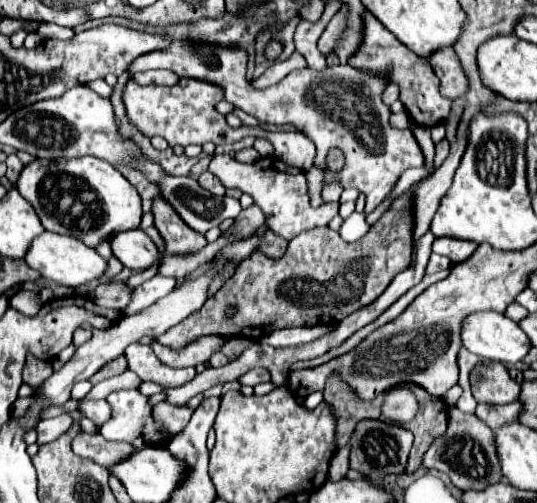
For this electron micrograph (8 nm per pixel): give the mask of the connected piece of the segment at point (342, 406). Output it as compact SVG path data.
M341 378L327 380L327 386L323 390L323 400L335 414L335 446L337 448L343 448L349 442L355 422L363 418L383 418L383 412L381 412L383 396L377 396L369 402L357 400L355 394L351 394L351 388L343 384Z

